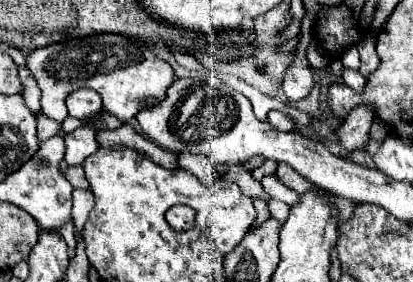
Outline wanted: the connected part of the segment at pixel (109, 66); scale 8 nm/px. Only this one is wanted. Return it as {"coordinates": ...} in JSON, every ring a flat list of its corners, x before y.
{"coordinates":[[97,34,83,40,67,40,51,44,27,54,27,68,41,90,41,110,57,120,65,120,65,98,71,90,91,88,101,94,103,110,127,124,141,106,149,106,155,98,165,98,169,84,175,80,171,66,157,58,149,46,121,34]]}

